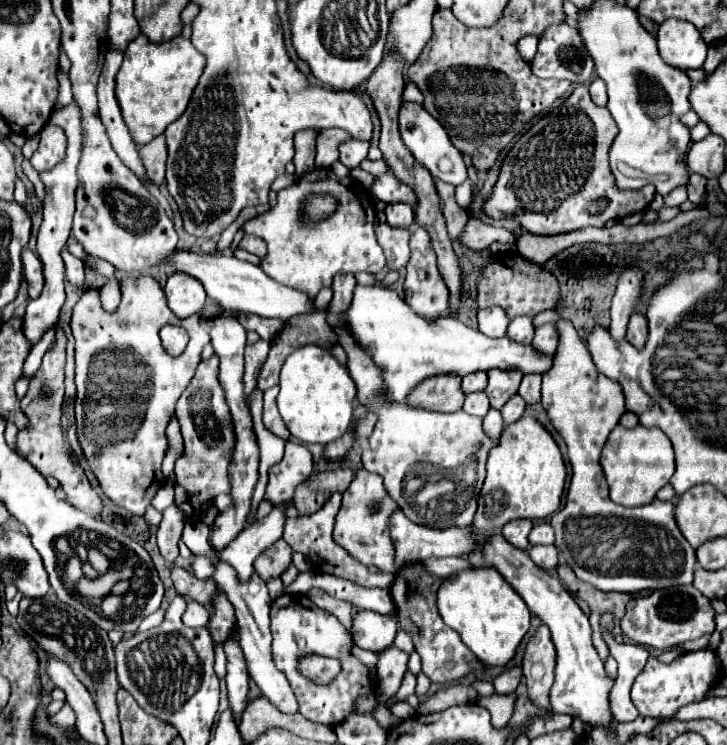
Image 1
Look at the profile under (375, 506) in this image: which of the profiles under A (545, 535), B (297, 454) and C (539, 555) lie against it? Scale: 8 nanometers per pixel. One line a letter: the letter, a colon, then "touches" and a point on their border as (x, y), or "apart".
A: apart
B: apart
C: apart

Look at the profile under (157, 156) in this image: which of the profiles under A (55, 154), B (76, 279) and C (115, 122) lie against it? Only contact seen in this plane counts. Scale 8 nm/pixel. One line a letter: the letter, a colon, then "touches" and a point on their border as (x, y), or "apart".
A: apart
B: apart
C: touches (141, 162)

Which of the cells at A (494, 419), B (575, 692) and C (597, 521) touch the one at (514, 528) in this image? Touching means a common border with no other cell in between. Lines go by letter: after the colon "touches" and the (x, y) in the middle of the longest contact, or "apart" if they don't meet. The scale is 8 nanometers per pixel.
A: apart
B: touches (511, 543)
C: apart

